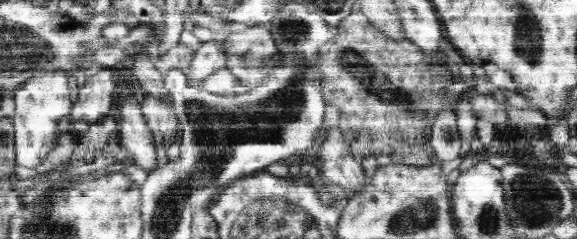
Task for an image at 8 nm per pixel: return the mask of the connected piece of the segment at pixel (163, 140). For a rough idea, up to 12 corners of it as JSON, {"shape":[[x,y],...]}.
{"shape":[[144,95],[140,111],[156,146],[171,146],[174,109]]}

